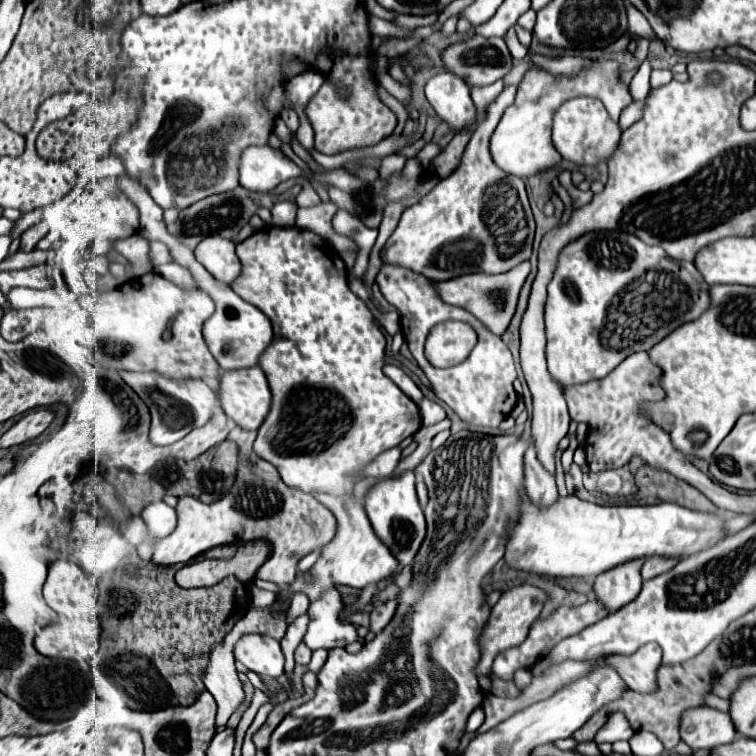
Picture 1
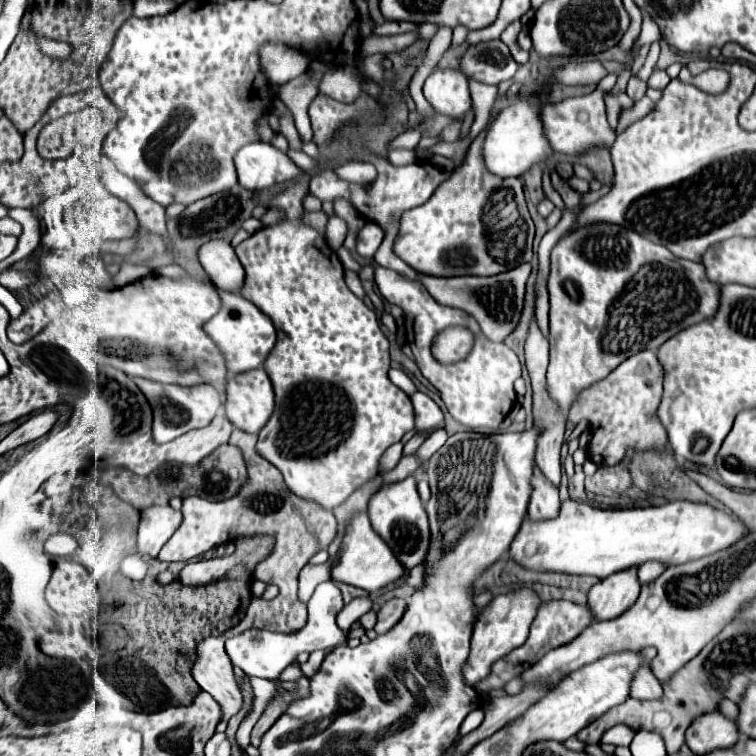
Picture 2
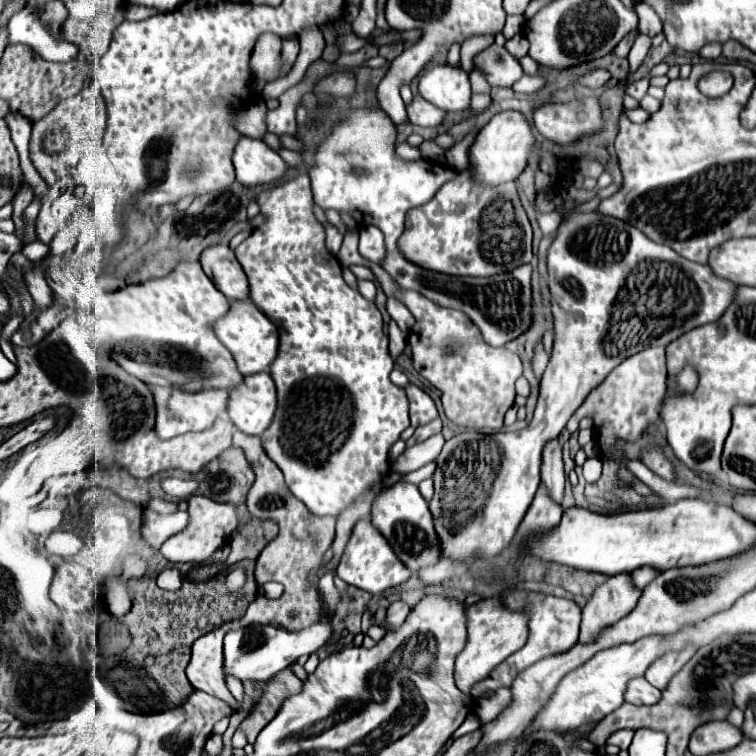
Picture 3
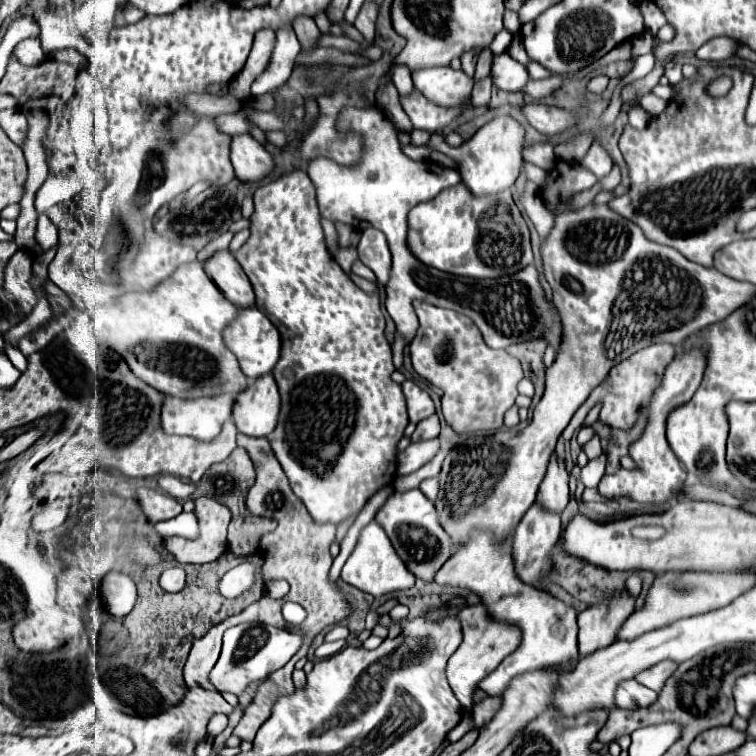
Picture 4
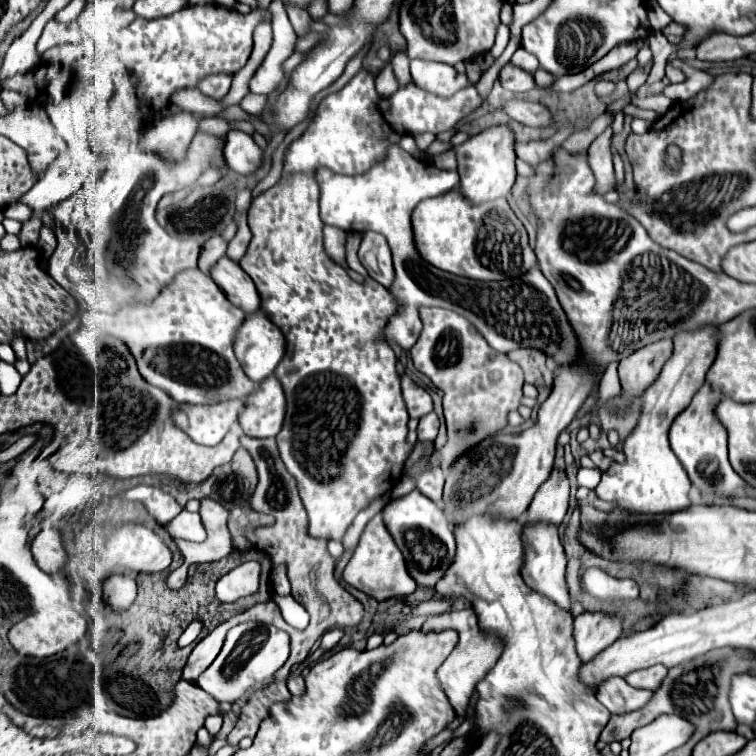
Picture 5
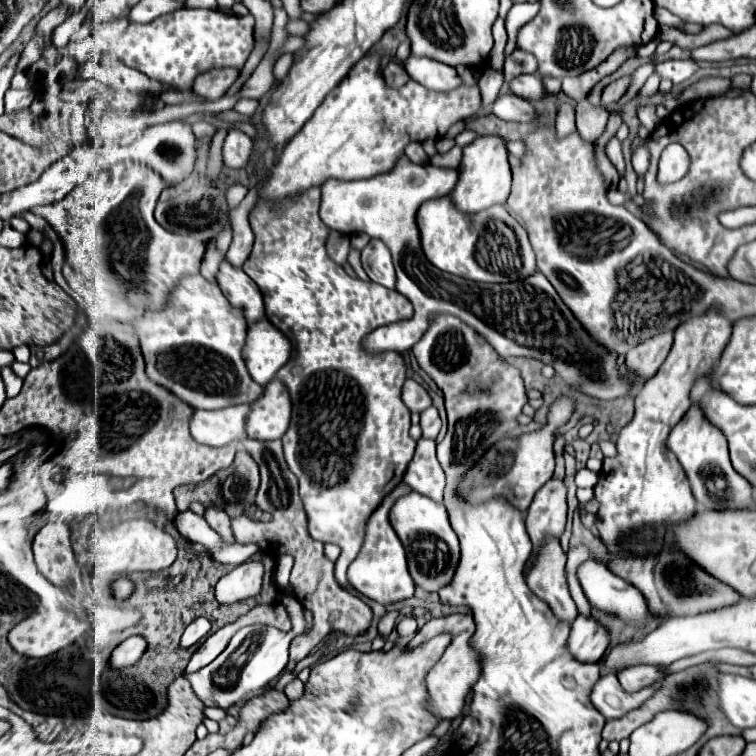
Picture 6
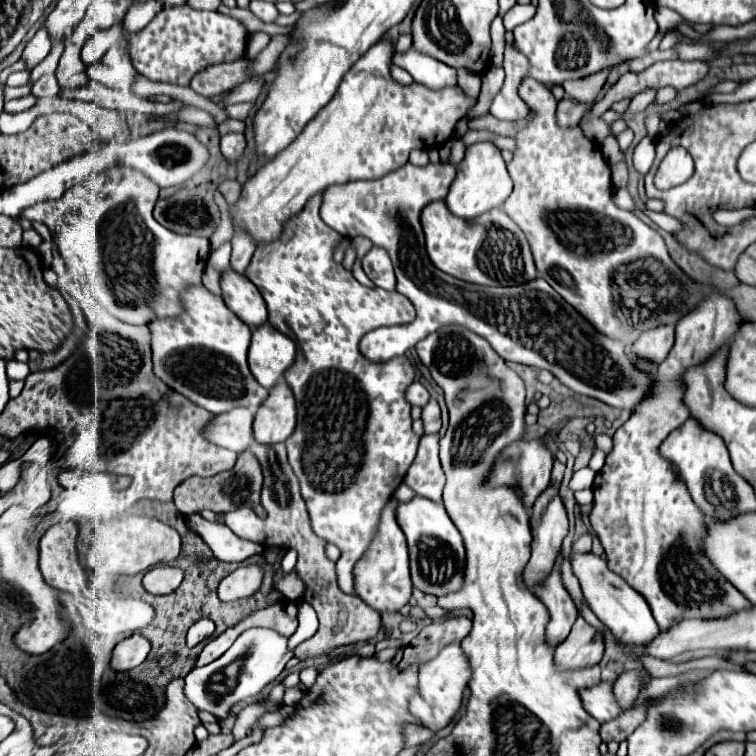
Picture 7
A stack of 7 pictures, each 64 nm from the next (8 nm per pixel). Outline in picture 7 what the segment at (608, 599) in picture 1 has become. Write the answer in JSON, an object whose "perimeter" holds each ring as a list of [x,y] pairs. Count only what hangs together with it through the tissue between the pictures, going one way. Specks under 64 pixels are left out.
{"perimeter":[[[578,614],[572,632],[556,648],[554,662],[558,672],[584,670],[598,666],[604,658],[604,640],[594,632],[594,628]]]}

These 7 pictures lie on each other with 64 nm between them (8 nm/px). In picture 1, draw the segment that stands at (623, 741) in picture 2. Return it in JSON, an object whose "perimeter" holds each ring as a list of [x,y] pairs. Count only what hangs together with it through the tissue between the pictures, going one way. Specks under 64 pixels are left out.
{"perimeter":[[[612,714],[610,716],[610,722],[604,724],[604,728],[600,728],[600,732],[596,734],[596,744],[602,744],[602,742],[618,742],[618,740],[630,740],[630,736],[634,734],[634,730],[630,728],[628,720],[624,720],[624,716],[620,714]]]}

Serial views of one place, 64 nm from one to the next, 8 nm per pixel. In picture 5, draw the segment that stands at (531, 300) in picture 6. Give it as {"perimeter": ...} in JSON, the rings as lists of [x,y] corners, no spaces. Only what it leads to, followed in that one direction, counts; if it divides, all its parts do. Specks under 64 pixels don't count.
{"perimeter":[[[392,148],[384,164],[376,164],[372,172],[364,176],[336,176],[334,172],[320,172],[316,176],[320,186],[320,218],[324,224],[336,226],[344,232],[372,230],[384,234],[394,256],[396,280],[390,292],[400,300],[400,312],[382,330],[384,342],[396,342],[400,348],[410,350],[420,332],[420,308],[446,308],[458,312],[470,324],[474,324],[486,342],[508,354],[516,348],[536,348],[554,358],[556,366],[574,366],[582,360],[582,348],[578,336],[560,306],[552,284],[538,268],[526,272],[520,278],[502,282],[478,282],[456,274],[442,272],[418,256],[412,232],[412,212],[420,200],[434,198],[450,192],[458,184],[458,172],[440,170],[434,164],[418,162],[402,148]]]}

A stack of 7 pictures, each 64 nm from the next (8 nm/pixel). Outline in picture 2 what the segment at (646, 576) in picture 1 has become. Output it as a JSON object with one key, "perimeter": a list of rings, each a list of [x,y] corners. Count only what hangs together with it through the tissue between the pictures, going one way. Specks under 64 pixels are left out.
{"perimeter":[[[642,564],[638,568],[638,580],[640,580],[640,584],[648,584],[648,582],[656,580],[664,570],[666,568],[662,564]]]}

